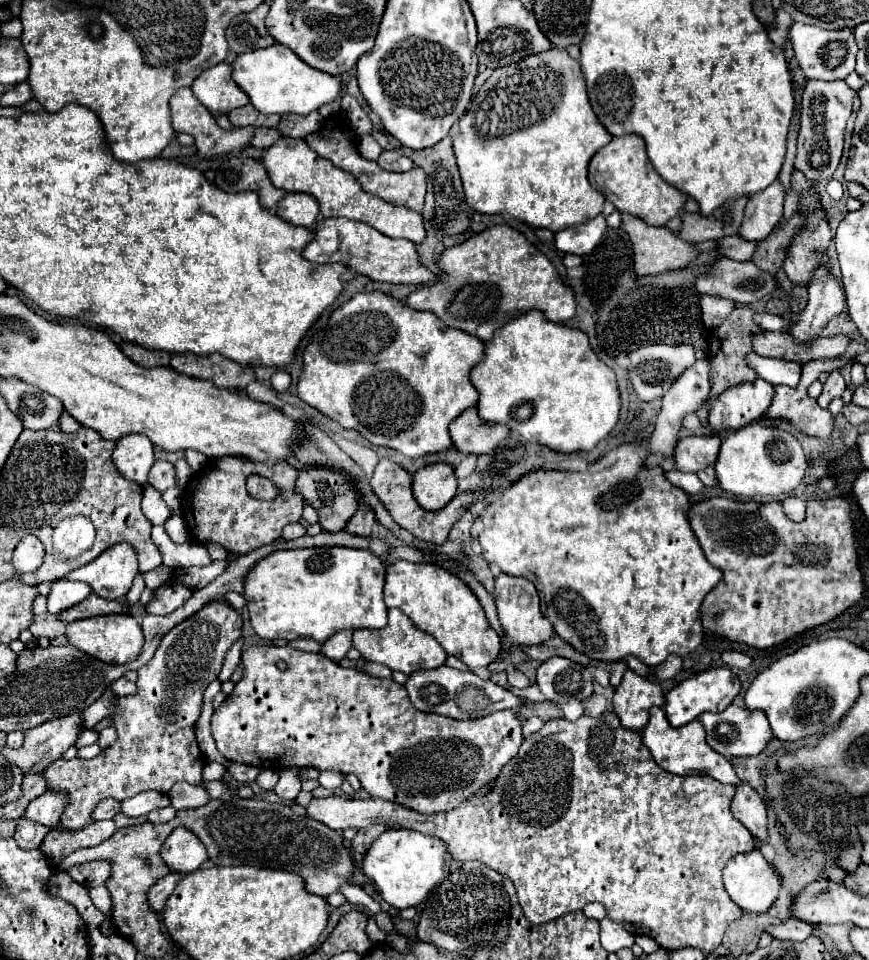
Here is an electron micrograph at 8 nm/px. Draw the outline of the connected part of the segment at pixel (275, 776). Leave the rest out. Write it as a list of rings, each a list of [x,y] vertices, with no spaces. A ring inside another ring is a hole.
[[[261,770],[261,774],[257,776],[257,784],[263,790],[273,790],[277,780],[279,780],[279,772],[277,770]]]

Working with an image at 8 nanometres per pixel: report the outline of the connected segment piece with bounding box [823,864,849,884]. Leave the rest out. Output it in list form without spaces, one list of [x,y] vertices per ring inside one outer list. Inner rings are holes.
[[[825,864],[825,876],[827,878],[831,878],[833,882],[839,882],[839,884],[843,884],[845,882],[845,876],[849,876],[849,872],[845,872],[845,870],[841,870],[839,866],[831,866],[831,864]]]

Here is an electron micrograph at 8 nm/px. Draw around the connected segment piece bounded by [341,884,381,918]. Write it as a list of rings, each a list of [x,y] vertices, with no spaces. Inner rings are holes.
[[[345,884],[345,886],[341,888],[341,894],[343,894],[349,902],[363,904],[365,908],[369,908],[369,916],[371,916],[371,918],[375,918],[375,916],[381,912],[379,904],[377,904],[371,896],[367,896],[367,894],[363,892],[363,888],[359,888],[359,886],[349,886],[349,884]]]

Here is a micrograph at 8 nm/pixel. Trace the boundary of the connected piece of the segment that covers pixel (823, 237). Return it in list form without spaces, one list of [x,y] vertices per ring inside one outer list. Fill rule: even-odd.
[[[825,220],[817,224],[813,232],[801,232],[797,240],[789,246],[789,252],[785,252],[785,264],[783,270],[789,276],[789,280],[797,286],[805,286],[811,278],[811,272],[817,268],[817,262],[811,254],[811,250],[827,250],[831,244],[831,228]]]

